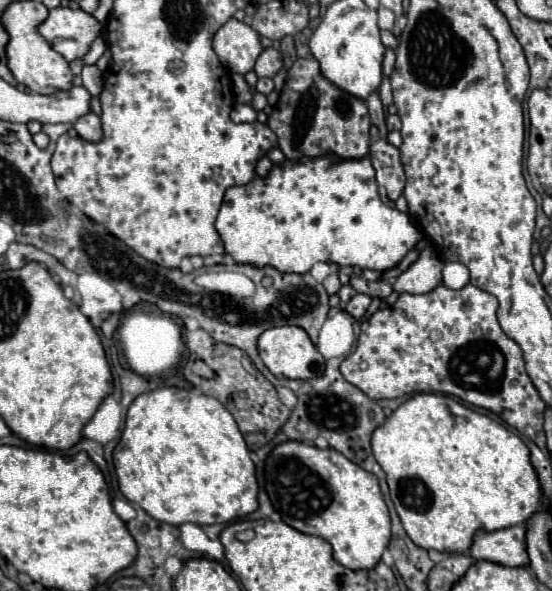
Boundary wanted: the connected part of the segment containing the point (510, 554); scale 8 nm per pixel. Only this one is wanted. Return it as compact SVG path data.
M514 525L498 531L476 531L468 555L474 559L494 561L506 567L524 567L528 563L526 553L526 527Z

